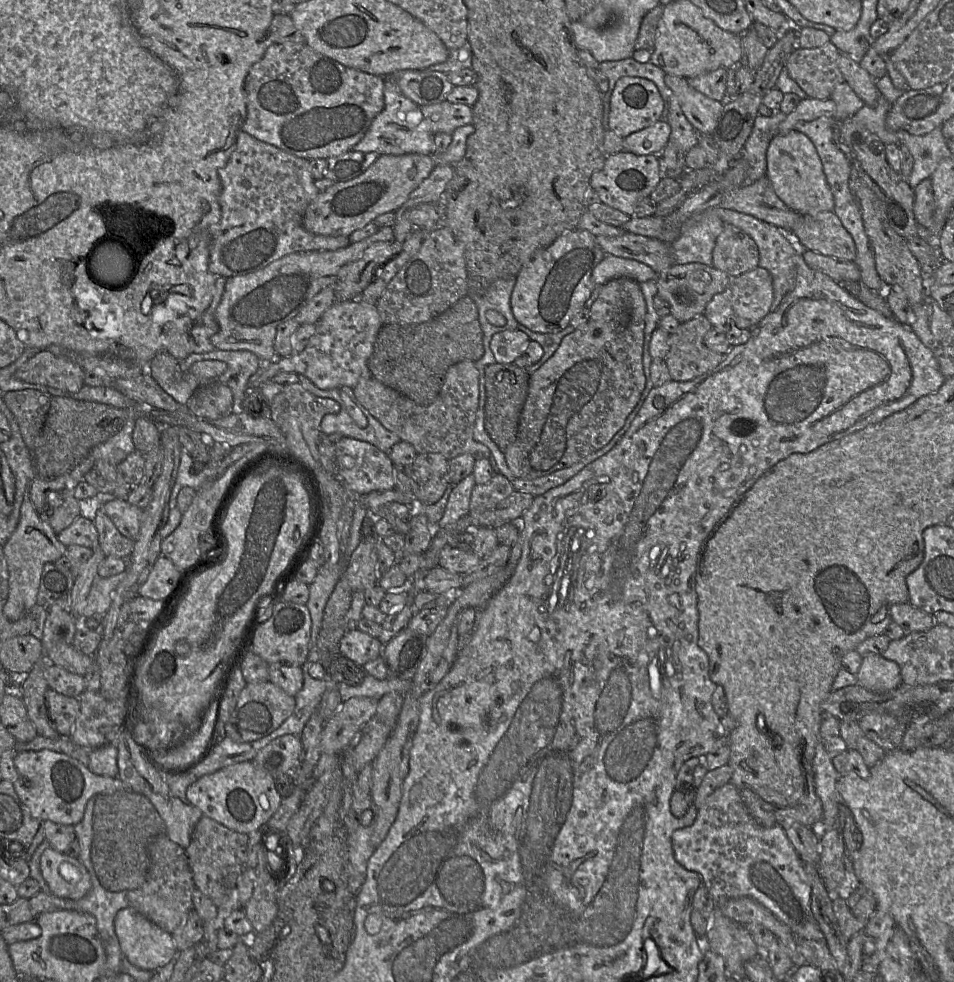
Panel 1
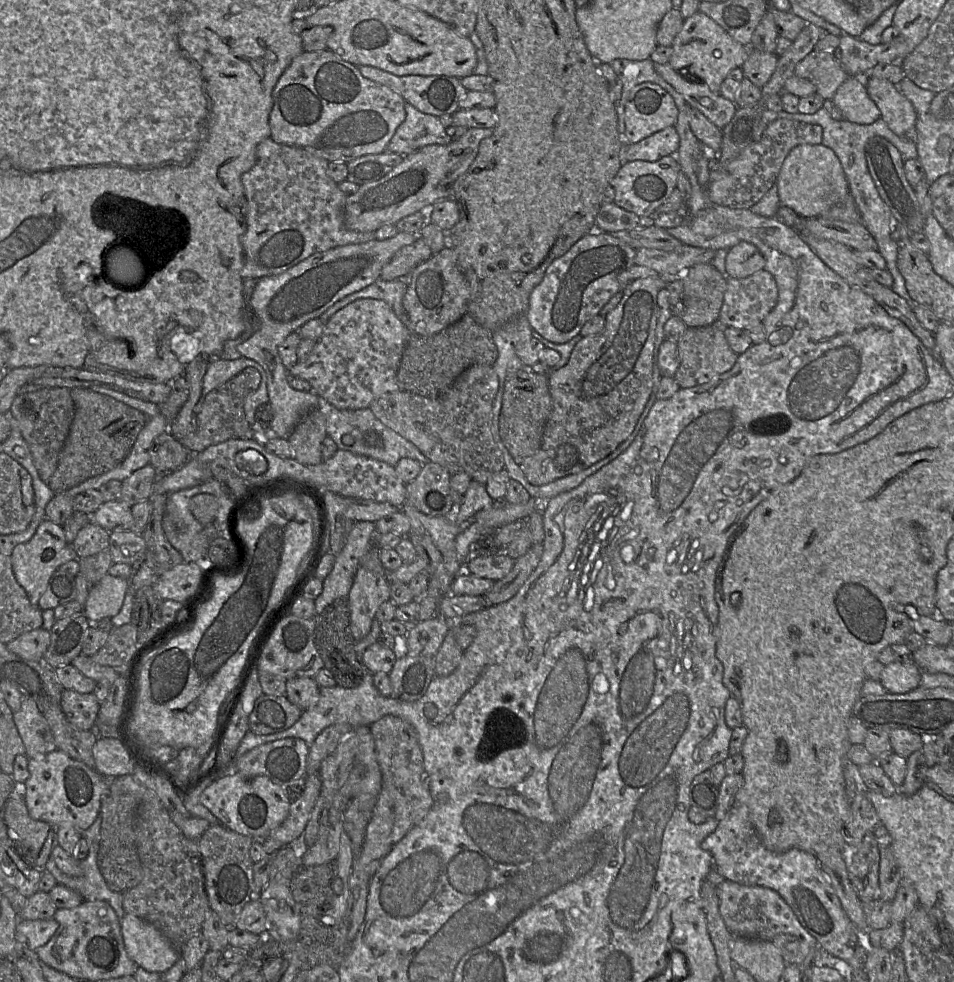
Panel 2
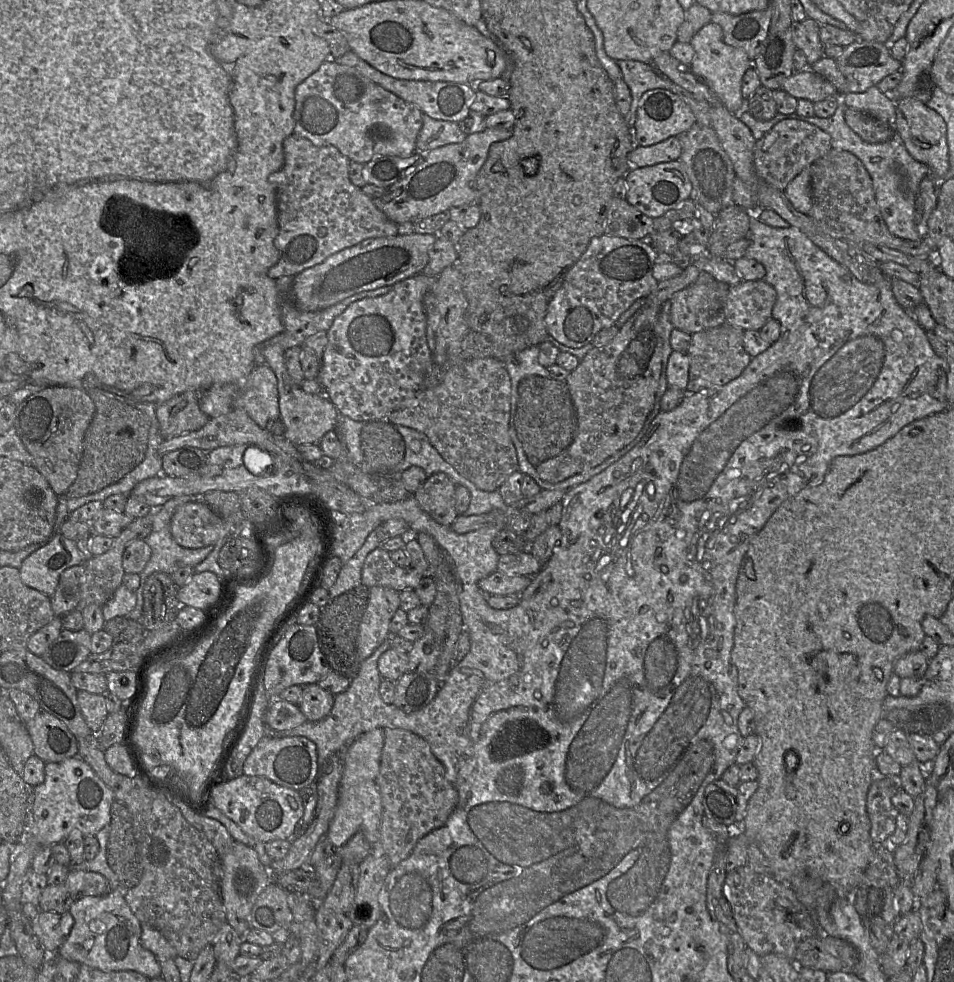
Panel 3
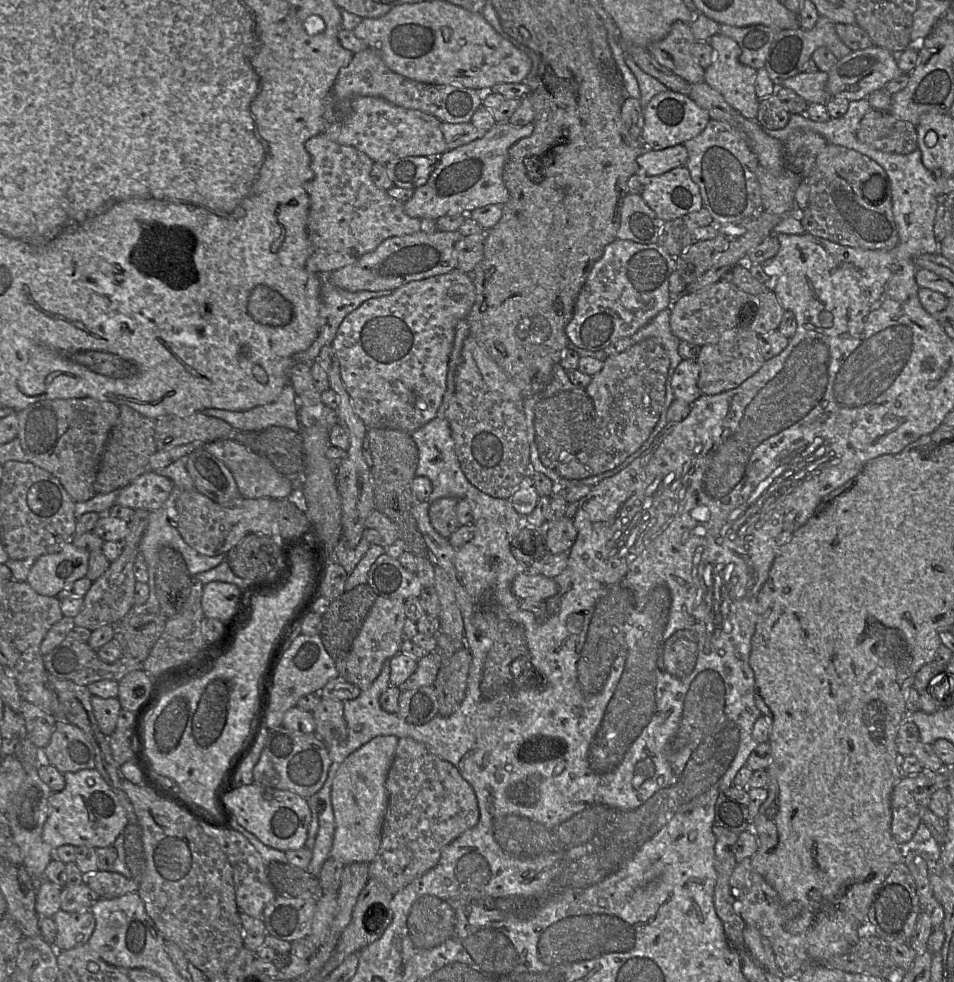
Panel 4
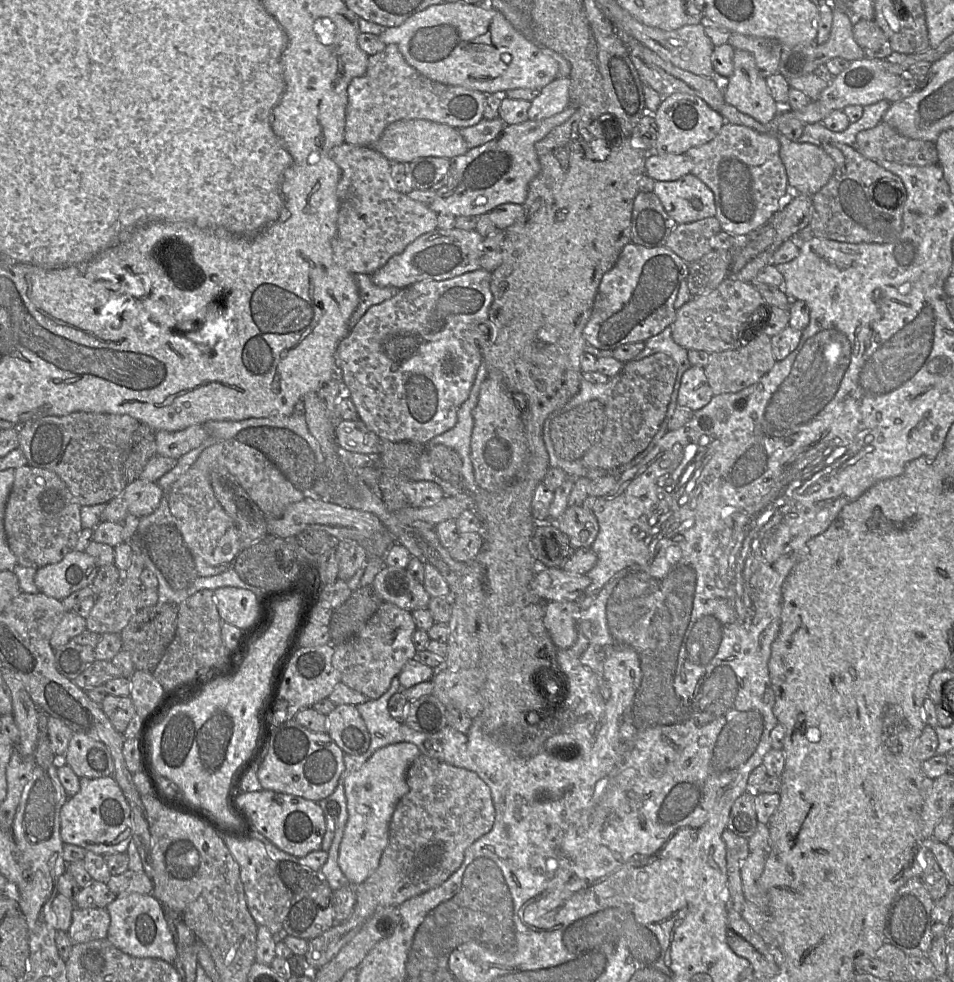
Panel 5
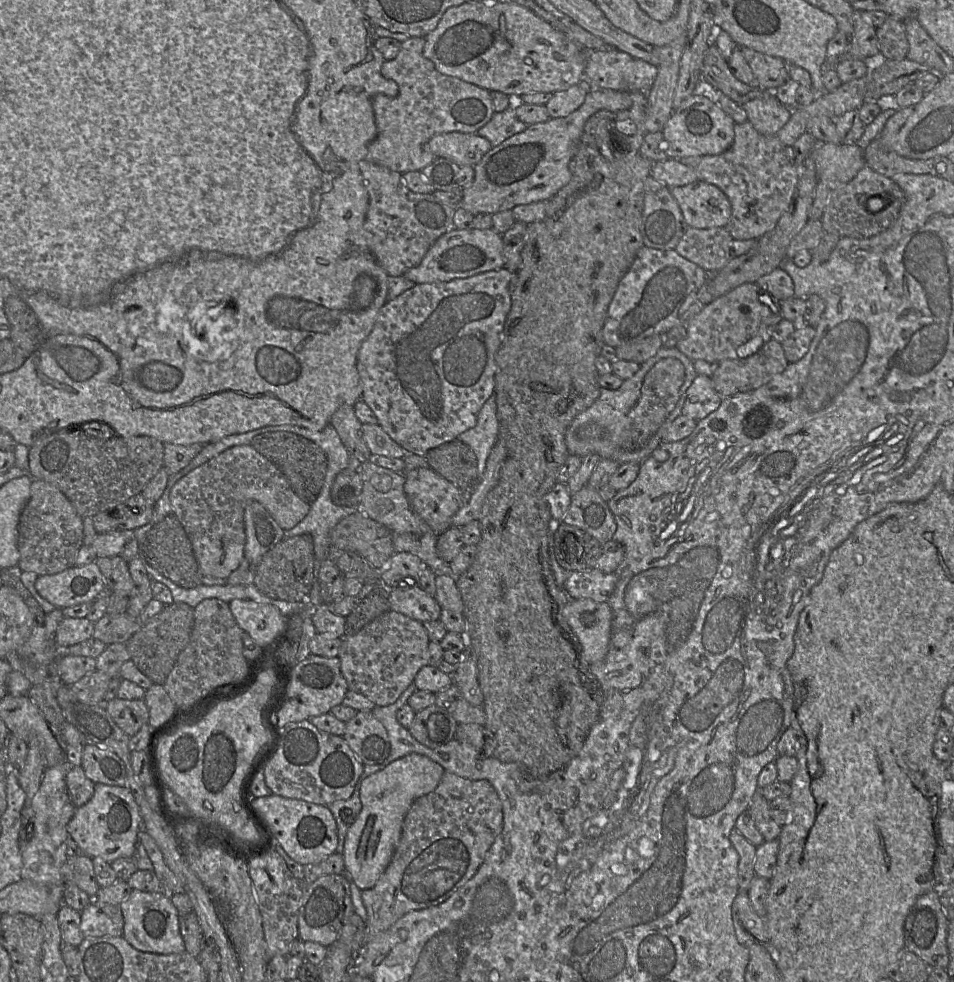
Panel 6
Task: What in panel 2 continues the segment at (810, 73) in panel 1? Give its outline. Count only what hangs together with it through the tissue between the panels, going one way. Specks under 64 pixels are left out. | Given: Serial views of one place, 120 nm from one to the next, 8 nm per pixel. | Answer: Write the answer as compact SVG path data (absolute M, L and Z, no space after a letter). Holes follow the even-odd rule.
M813 50L796 65L794 75L812 82L816 94L830 101L838 87L850 77L840 63L838 50Z

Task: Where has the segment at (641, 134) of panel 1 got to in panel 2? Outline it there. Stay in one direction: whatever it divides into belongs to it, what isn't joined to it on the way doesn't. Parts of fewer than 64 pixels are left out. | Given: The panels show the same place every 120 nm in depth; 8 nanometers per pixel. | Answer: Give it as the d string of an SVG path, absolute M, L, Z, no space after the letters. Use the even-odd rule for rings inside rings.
M673 126L658 131L651 136L623 147L624 161L655 162L666 156L675 156L680 139Z

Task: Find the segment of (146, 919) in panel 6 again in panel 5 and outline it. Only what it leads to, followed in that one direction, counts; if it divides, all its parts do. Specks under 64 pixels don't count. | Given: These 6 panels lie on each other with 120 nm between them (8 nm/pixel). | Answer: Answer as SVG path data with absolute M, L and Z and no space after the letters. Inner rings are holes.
M130 893L106 906L110 926L106 939L122 952L136 958L158 958L174 964L178 947L169 930L163 905L152 894Z

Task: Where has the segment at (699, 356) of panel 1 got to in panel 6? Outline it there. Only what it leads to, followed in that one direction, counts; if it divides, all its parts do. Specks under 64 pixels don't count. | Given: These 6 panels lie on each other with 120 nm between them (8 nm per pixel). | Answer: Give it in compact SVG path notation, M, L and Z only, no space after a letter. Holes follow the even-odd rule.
M770 339L746 358L719 362L710 379L719 397L725 399L765 385L788 364L782 345Z

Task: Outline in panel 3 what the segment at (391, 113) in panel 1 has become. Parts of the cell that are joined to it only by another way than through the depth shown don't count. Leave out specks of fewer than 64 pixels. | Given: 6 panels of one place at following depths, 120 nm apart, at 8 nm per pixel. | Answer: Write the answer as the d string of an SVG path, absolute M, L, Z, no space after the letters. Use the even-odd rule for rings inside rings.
M423 113L422 127L417 136L417 153L462 142L467 135L460 129L459 124L451 121L436 120Z

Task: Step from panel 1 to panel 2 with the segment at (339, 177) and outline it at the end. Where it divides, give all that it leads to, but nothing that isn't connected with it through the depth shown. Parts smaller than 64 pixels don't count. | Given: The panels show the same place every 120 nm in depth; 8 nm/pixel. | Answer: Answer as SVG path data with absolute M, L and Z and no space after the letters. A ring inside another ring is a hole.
M392 152L364 155L347 162L347 181L363 185L374 182L400 164L404 156Z

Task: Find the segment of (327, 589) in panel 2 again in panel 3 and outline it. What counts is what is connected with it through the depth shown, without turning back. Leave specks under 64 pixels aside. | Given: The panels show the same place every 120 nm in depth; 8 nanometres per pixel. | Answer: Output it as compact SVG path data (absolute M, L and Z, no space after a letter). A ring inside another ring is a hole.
M374 530L368 535L356 554L350 560L343 563L335 584L328 590L330 600L362 585L361 576L365 559L370 552L378 547L380 547L380 540Z

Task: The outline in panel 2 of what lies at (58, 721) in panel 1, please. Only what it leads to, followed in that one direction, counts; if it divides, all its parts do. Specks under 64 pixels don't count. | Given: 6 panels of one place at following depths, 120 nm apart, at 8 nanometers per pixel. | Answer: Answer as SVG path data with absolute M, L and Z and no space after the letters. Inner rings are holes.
M64 689L60 707L68 722L74 727L92 730L98 717L100 702L93 693L83 694Z

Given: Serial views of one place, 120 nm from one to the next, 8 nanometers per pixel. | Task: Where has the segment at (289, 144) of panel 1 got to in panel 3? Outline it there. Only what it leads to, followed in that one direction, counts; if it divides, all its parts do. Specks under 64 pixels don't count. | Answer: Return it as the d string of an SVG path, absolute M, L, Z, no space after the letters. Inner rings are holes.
M329 59L325 61L316 72L314 72L303 82L301 82L295 89L295 109L293 113L295 125L293 135L305 138L311 141L316 146L334 146L341 152L341 154L346 156L350 161L360 164L366 164L373 158L379 156L408 157L414 153L417 153L416 140L423 123L422 116L423 112L420 111L417 107L405 102L395 94L385 90L384 88L370 81L354 68L345 65L340 65L334 59Z

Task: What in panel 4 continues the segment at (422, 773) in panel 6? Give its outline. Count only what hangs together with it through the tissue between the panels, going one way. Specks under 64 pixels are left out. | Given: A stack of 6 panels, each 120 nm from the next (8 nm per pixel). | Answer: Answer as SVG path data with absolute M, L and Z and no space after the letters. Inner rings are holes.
M392 735L376 736L339 765L331 786L335 830L330 855L343 865L355 862L369 864L380 848L382 824L388 805L385 781L398 739Z

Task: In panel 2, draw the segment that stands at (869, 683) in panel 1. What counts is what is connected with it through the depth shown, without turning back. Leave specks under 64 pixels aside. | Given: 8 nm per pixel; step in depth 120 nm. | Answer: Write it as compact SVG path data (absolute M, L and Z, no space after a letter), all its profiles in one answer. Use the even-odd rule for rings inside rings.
M895 661L884 666L880 683L889 693L906 693L918 686L921 670L913 661Z

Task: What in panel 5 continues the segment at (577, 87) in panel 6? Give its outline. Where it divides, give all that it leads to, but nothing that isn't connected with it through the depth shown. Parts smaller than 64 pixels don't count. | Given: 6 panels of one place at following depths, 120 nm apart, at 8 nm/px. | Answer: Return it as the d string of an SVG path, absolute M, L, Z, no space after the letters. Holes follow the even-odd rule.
M559 77L544 88L531 100L528 120L540 120L561 113L571 104L570 79Z

